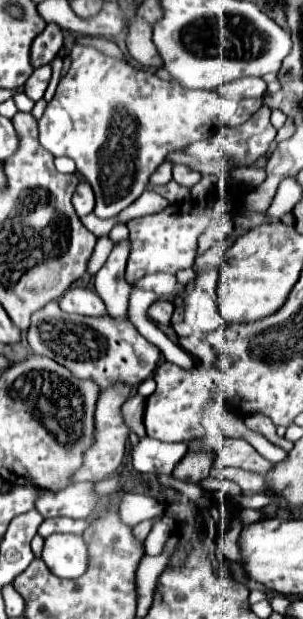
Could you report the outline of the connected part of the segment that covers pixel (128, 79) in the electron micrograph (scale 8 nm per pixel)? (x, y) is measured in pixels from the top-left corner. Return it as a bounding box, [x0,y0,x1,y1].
[38,45,222,217]

